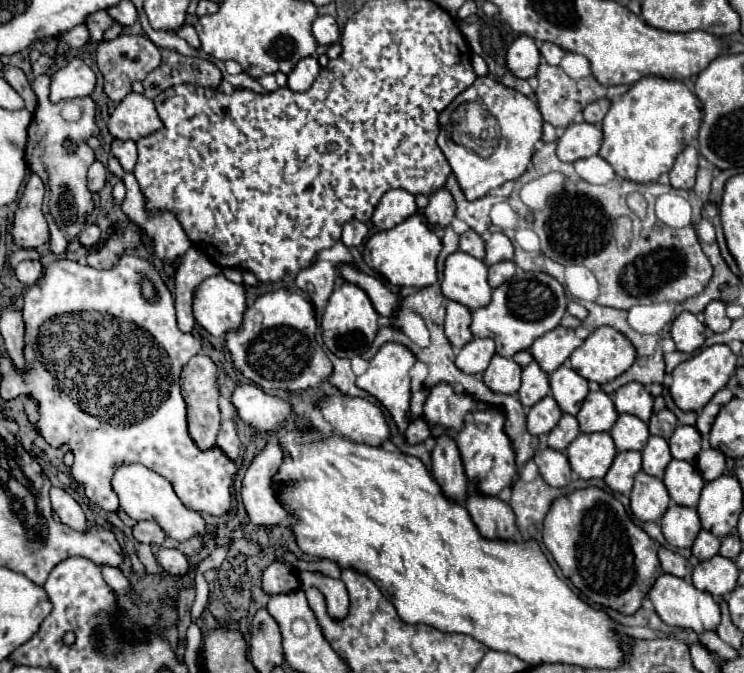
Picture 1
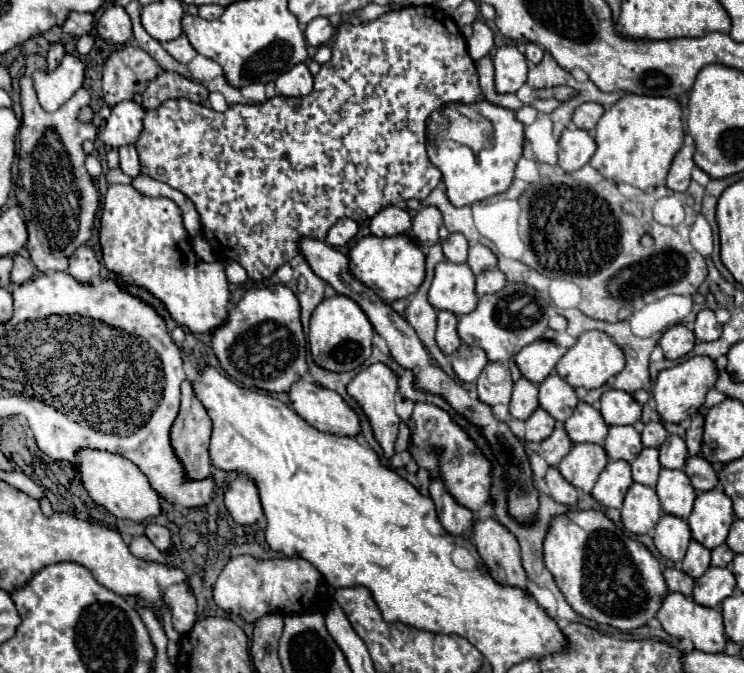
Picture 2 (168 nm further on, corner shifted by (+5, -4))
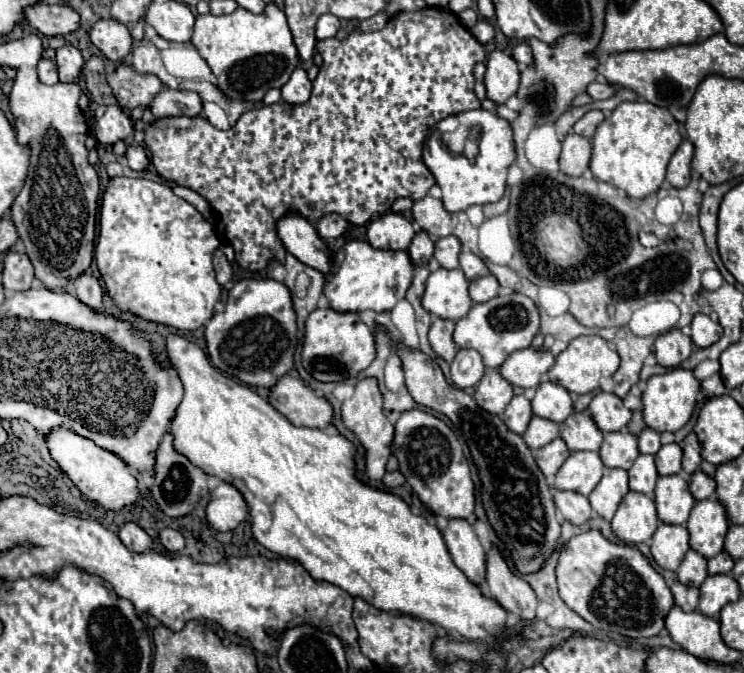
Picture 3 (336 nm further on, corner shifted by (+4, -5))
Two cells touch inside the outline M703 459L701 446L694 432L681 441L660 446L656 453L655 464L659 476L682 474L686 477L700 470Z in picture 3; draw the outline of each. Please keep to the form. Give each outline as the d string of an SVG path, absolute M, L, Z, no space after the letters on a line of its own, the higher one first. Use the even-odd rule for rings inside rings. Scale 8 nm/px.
M691 432L681 441L682 447L682 469L686 477L700 470L703 461L701 446L694 432Z
M676 442L660 446L655 464L659 476L682 474L682 447Z

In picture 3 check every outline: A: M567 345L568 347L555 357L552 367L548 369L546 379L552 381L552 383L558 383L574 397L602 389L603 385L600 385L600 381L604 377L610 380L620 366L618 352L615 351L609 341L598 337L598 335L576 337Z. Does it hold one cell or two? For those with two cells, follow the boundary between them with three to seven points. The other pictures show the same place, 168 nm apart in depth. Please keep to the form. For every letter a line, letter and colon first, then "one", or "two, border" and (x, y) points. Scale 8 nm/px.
A: one

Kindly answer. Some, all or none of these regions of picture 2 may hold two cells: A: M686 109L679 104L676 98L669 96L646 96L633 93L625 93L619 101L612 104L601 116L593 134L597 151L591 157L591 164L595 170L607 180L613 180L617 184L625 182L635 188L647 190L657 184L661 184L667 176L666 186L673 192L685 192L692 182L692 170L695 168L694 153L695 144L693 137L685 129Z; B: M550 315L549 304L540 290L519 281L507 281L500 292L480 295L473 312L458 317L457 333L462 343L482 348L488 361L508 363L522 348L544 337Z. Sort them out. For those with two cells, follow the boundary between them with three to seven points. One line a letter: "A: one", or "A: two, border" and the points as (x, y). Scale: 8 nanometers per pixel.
A: two, border (686, 132), (681, 147), (674, 154), (669, 164), (667, 175)
B: one

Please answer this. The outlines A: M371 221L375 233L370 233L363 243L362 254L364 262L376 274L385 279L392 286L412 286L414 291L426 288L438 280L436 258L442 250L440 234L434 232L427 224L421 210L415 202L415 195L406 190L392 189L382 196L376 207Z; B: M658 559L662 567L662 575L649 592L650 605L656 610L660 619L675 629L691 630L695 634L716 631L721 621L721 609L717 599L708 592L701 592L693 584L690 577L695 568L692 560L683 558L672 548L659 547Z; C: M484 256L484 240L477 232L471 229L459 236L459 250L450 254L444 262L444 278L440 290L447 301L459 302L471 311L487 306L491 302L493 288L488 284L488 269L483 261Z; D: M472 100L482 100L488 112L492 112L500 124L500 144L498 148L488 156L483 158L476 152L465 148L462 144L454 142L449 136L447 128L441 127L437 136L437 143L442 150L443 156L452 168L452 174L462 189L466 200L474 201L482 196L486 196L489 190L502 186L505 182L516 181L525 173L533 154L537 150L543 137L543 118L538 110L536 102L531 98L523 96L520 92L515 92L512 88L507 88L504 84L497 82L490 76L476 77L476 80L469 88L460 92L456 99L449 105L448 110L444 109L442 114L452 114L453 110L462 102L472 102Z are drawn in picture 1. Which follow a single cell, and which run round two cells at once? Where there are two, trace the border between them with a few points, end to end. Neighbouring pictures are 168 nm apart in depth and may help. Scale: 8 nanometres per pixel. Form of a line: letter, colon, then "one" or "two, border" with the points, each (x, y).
A: two, border (420, 212), (410, 215), (388, 229), (376, 230)
B: two, border (662, 573), (670, 573), (689, 580)
C: two, border (459, 250), (471, 255), (482, 260)
D: one

